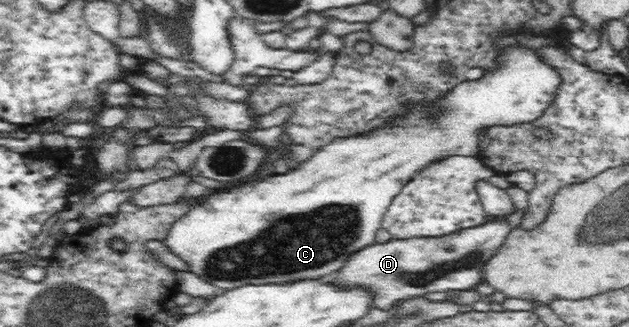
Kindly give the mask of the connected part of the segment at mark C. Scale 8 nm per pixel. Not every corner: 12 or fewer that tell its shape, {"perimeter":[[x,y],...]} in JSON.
{"perimeter":[[525,45],[295,170],[198,199],[165,245],[233,290],[335,274],[479,130],[559,77]]}

